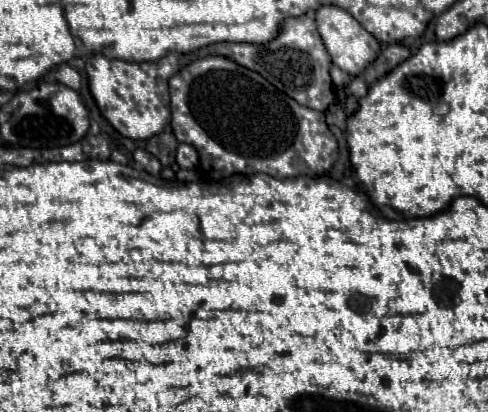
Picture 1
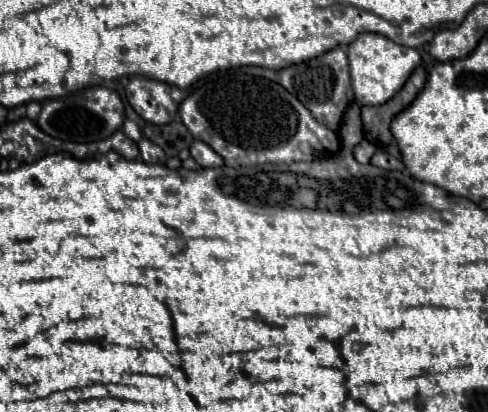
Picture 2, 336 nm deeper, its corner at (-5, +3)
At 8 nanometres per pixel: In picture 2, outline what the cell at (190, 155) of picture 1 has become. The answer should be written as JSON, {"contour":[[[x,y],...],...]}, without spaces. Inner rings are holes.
{"contour":[[[193,141],[193,145],[189,147],[191,149],[191,157],[201,165],[201,167],[221,167],[223,165],[223,159],[221,155],[217,155],[207,143],[203,141]]]}

